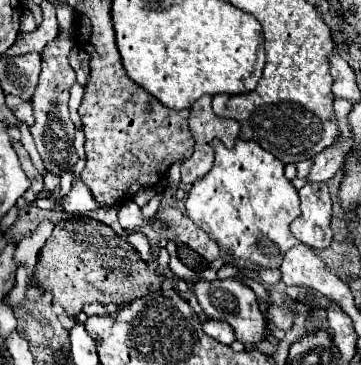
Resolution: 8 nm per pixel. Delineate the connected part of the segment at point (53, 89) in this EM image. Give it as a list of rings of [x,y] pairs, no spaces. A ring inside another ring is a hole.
[[[59,35],[53,41],[46,45],[46,49],[42,51],[42,73],[40,73],[40,83],[36,87],[36,93],[32,97],[32,107],[34,107],[34,117],[36,123],[32,125],[30,133],[36,141],[38,153],[44,161],[46,171],[54,173],[54,175],[62,175],[64,171],[72,173],[72,183],[76,183],[76,175],[74,175],[74,165],[78,161],[76,149],[74,149],[74,123],[70,119],[68,113],[68,91],[72,87],[72,81],[76,81],[76,73],[68,63],[68,55],[72,51],[74,41],[72,38]]]

